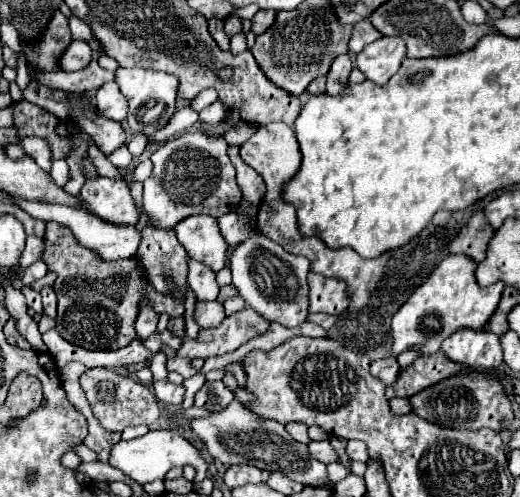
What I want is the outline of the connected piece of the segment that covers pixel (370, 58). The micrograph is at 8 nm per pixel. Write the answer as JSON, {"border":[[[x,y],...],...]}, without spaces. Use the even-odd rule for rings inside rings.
{"border":[[[384,36],[368,44],[356,56],[356,68],[374,84],[386,84],[400,68],[406,56],[406,46],[402,38]]]}

